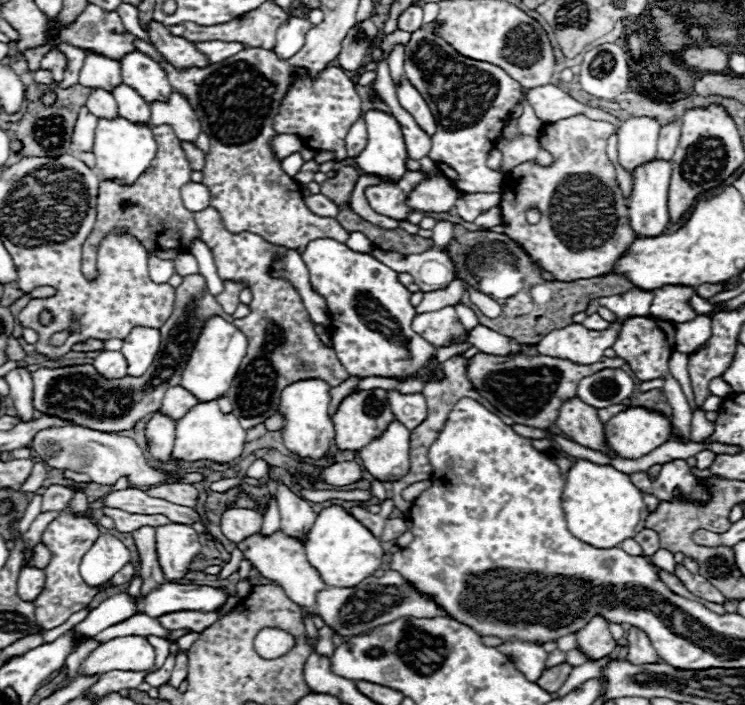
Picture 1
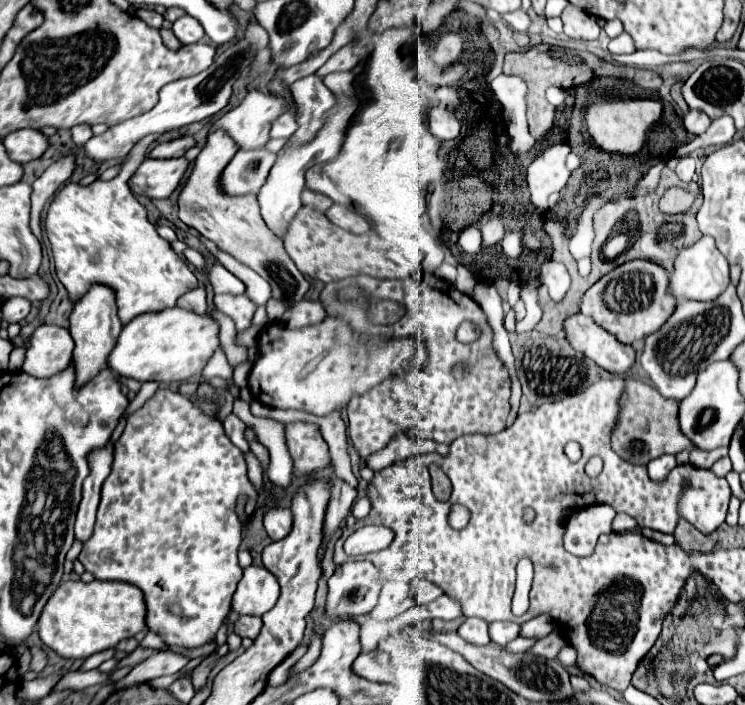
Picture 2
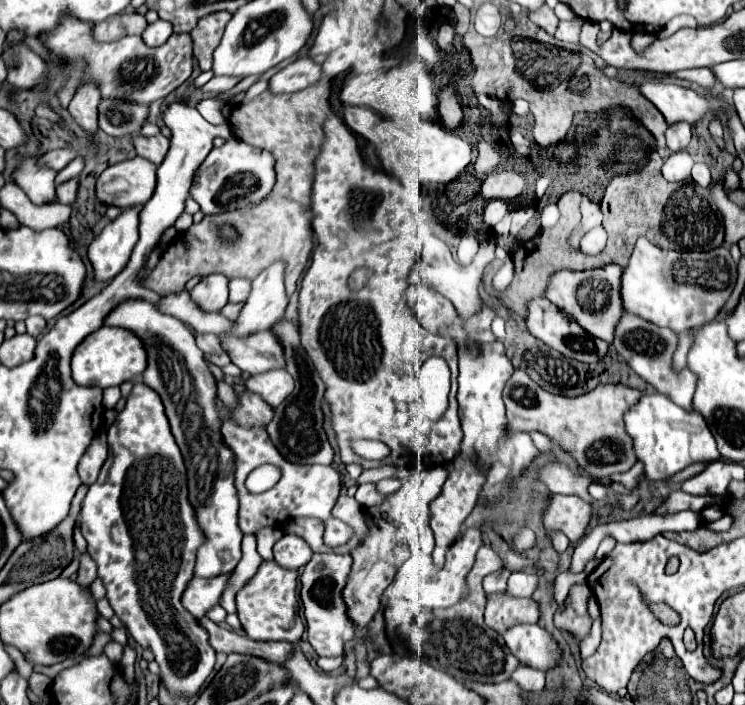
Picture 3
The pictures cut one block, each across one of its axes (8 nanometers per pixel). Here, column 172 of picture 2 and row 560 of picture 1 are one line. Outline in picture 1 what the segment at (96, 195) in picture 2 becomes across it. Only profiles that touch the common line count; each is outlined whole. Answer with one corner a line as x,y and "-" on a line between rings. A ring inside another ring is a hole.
276,532
272,536
260,536
260,534
254,534
254,536
248,536
244,542
238,544
240,550
244,550
244,556
252,562
254,568
258,568
258,572
268,578
268,580
274,580
276,584
280,584
284,588
284,592
288,594
290,600
294,600
296,604
300,604
302,608
310,610
316,606
316,594
320,590
326,588
324,580
320,578
320,574
316,572
316,568
312,568
306,560
306,554
304,554
304,544
296,542
294,538
288,538
284,536
282,532

